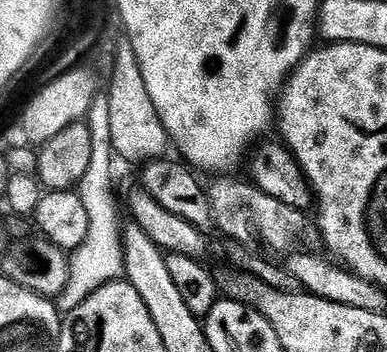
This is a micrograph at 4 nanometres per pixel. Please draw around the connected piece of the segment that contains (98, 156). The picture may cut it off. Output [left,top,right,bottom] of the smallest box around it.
[59,95,125,310]

